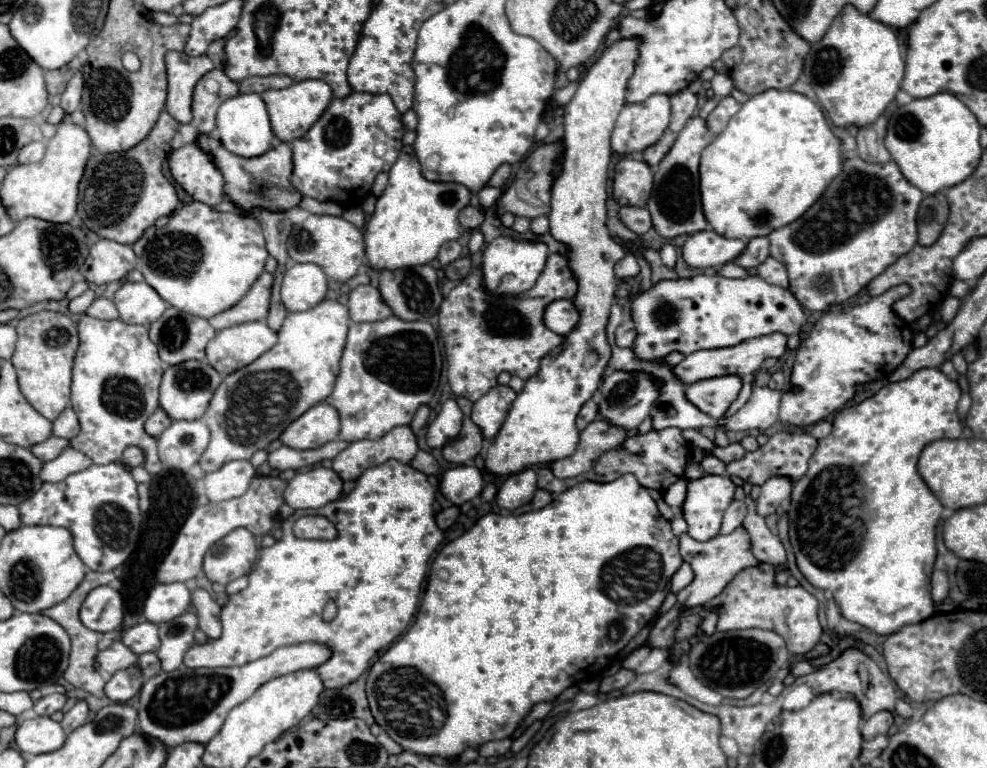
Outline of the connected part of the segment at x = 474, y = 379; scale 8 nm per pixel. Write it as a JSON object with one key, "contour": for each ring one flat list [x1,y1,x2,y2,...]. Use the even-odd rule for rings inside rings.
{"contour":[[557,253,549,255,537,285,521,295,489,295,483,289,481,275,467,275,439,307,439,331,445,343,451,391,475,403,497,385,497,377,503,371,521,379,535,375,539,359,563,341,561,335,543,325,543,309,555,299,571,299,575,289,577,285,567,267,567,257]]}

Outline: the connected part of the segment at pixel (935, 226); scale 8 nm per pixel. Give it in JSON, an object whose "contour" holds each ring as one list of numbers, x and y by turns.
{"contour":[[935,193,935,195,927,195,921,201,919,213,917,213,917,229,919,229,919,245,933,245,945,223,947,223,947,215,949,215,949,205,943,193]]}

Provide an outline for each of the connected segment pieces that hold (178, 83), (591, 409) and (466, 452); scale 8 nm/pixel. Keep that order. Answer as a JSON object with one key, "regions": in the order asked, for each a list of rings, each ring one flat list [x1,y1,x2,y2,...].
{"regions":[[[169,51,165,63,167,63,167,79,169,79,169,93,165,107,177,123,191,123,193,89,197,81,205,73,209,73,215,65,207,55,189,57,179,51]],[[589,399,587,403,583,403,583,407,581,407,579,415,577,415,577,427,585,429,595,417,597,417,597,405,595,405,593,399]],[[465,419,463,423,463,429,459,433,457,439,449,441,445,447,443,447,443,459,449,461,449,463,467,463,471,459,475,459,479,455,483,447,483,435,481,435,481,429,469,419]]]}

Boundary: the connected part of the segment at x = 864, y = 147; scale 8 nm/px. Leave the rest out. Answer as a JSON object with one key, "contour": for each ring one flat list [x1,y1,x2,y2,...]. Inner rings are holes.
{"contour":[[879,117,875,123,861,127,857,133,857,151,865,161,887,163,891,159,883,145,883,135,887,129,887,117]]}

